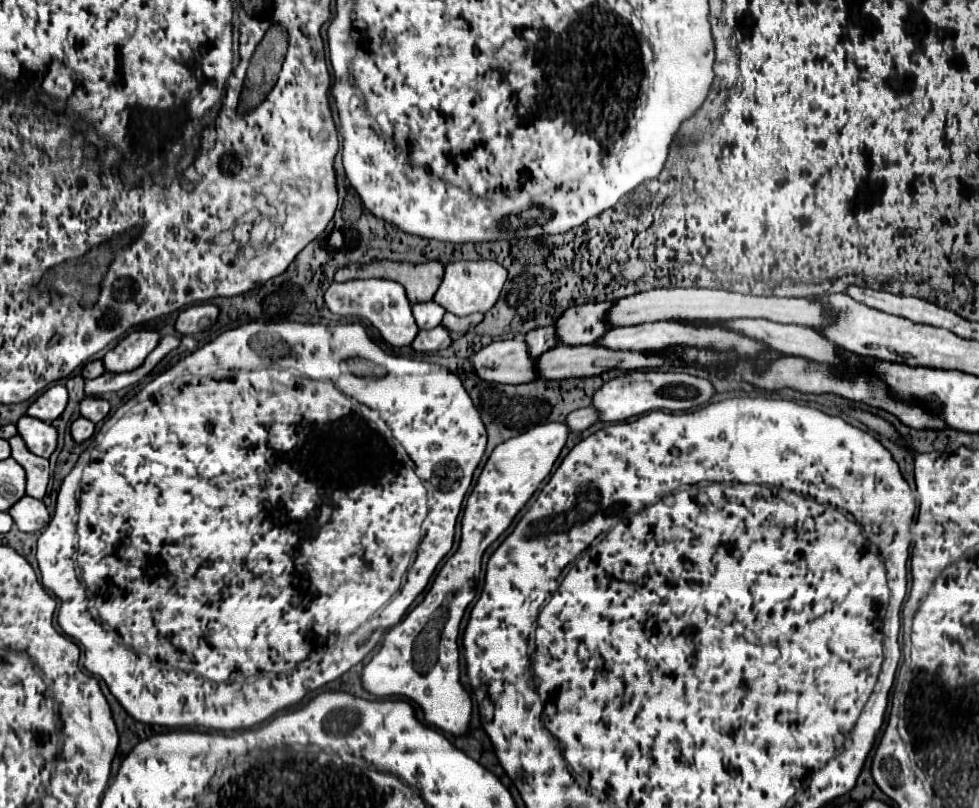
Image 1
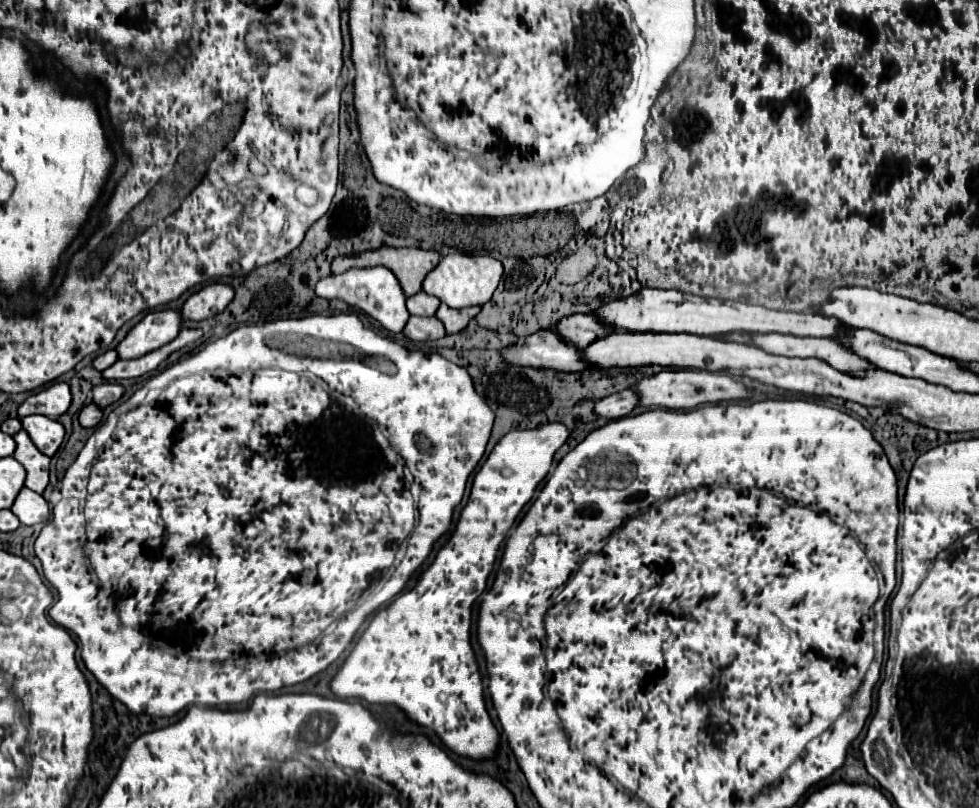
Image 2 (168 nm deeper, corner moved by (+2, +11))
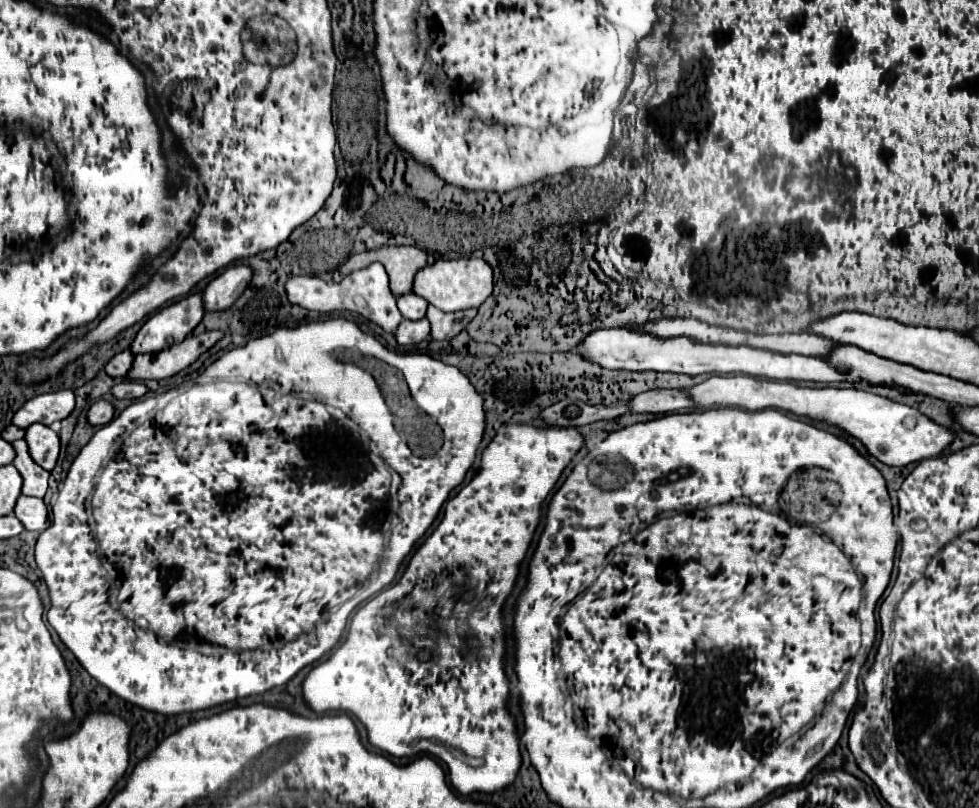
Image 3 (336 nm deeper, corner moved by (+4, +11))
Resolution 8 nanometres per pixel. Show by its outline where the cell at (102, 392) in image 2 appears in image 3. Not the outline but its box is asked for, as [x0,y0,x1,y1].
[111,381,149,399]

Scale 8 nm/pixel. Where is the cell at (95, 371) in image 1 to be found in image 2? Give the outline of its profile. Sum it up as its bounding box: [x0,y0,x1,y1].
[93,349,119,371]

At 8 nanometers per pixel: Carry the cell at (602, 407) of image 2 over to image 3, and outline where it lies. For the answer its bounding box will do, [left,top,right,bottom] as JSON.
[627,389,693,413]

